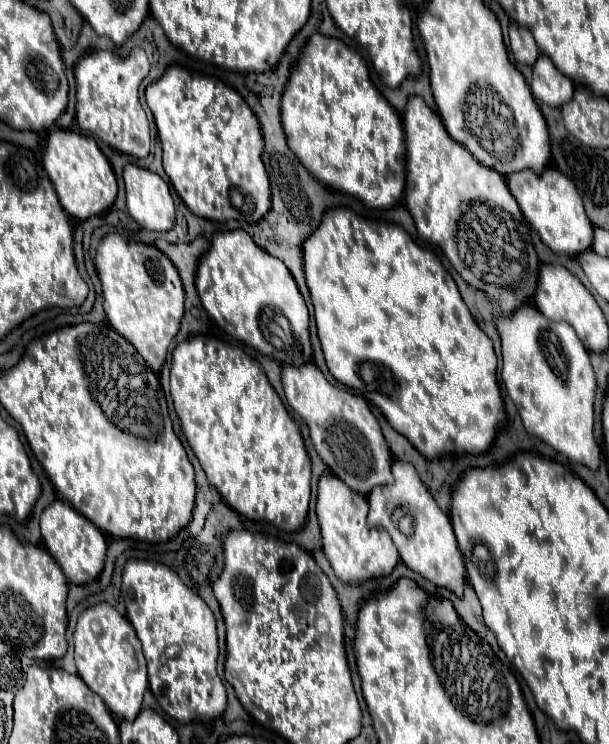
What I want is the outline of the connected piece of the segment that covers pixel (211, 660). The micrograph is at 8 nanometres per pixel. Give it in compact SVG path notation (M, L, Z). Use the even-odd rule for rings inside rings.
M130 559L122 571L122 597L126 603L126 613L136 629L138 639L142 641L142 651L148 663L148 683L158 699L160 707L180 723L188 723L194 717L220 717L226 709L226 689L216 673L218 659L218 635L216 635L216 619L208 605L182 583L182 579L166 565L156 561L140 561ZM176 645L178 653L174 657L166 657L166 649Z

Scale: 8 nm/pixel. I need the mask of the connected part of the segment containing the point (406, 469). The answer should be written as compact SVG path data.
M394 461L392 463L392 475L394 483L388 487L378 487L368 495L370 503L370 523L374 527L384 527L392 541L398 547L398 553L402 561L422 575L424 579L432 581L438 587L446 587L462 595L464 583L466 583L466 571L464 571L464 559L456 543L456 535L452 529L452 523L448 515L438 507L434 497L428 493L426 485L418 477L416 469L408 461Z

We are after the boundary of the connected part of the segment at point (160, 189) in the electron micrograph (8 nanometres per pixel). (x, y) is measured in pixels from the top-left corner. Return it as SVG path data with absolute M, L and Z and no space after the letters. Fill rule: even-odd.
M124 167L128 213L148 231L168 231L176 219L176 207L168 183L142 167Z

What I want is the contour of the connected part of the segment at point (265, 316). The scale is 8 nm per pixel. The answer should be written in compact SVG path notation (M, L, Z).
M226 231L212 237L210 249L202 255L196 289L208 315L232 337L276 359L282 365L312 361L308 335L308 309L288 267L260 249L244 231Z

